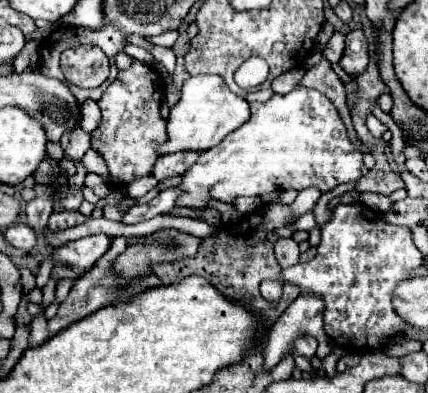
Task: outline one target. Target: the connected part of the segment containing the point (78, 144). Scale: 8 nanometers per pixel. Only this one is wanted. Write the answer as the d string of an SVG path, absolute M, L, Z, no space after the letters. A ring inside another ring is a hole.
M76 127L74 133L70 133L70 147L66 151L66 157L68 159L82 159L88 147L90 147L90 135L84 133L80 127Z

